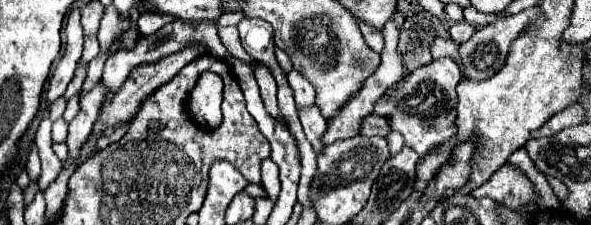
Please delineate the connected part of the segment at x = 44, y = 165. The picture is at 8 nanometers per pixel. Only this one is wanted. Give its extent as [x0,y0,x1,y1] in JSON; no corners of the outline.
[35,118,63,190]

